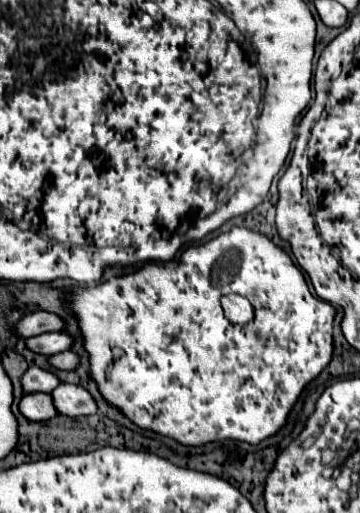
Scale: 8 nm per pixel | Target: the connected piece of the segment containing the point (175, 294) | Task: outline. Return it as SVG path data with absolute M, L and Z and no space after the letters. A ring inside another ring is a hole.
M233 227L229 233L221 233L207 243L187 247L179 257L179 263L177 261L161 263L161 265L145 263L135 273L113 277L95 287L69 287L63 291L63 301L65 301L65 311L77 319L77 325L83 337L83 349L89 357L89 377L91 381L97 383L97 389L103 395L103 399L111 407L119 409L137 427L155 431L163 437L171 437L185 447L201 447L201 445L221 441L221 439L233 439L233 441L243 441L249 445L259 445L261 441L277 435L285 427L287 415L291 413L305 385L311 383L315 377L319 377L319 373L333 359L333 321L335 321L337 309L329 305L327 301L321 301L311 295L301 269L295 267L295 263L291 261L291 257L285 253L283 247L275 245L263 233L251 231L247 227ZM225 293L243 295L253 305L253 311L255 311L253 321L245 325L233 325L223 315L223 309L219 303L219 297Z

